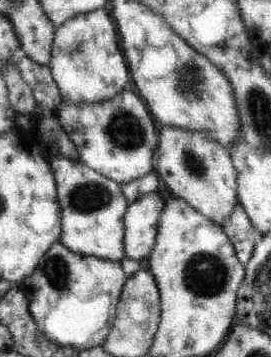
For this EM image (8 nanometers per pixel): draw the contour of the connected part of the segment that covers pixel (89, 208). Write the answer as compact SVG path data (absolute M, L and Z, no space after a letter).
M61 152L50 158L47 161L55 177L62 219L59 243L81 255L115 261L124 259L124 215L129 203L121 184L104 177L84 163L68 159Z

